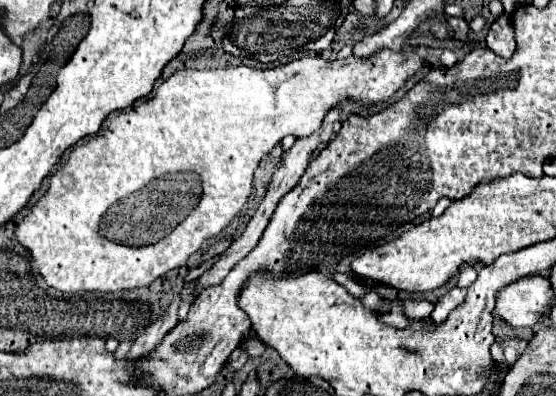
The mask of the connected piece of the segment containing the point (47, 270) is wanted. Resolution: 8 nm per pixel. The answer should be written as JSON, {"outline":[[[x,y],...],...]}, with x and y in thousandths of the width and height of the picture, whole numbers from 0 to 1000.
{"outline":[[[680,126],[665,146],[640,146],[626,141],[619,152],[583,152],[576,141],[550,141],[540,152],[529,152],[514,167],[504,172],[486,172],[486,177],[460,177],[446,167],[424,167],[424,172],[399,172],[399,177],[320,177],[306,197],[299,197],[284,232],[266,253],[248,268],[227,273],[212,283],[198,313],[173,343],[162,348],[158,359],[129,374],[122,404],[94,439],[90,470],[83,490],[50,530],[47,551],[29,566],[29,606],[54,636],[58,657],[68,672],[68,687],[83,707],[86,722],[108,732],[108,737],[216,737],[216,732],[237,732],[237,727],[255,727],[277,712],[281,702],[295,697],[299,687],[324,677],[335,667],[342,641],[349,641],[367,606],[392,596],[392,586],[417,561],[417,551],[432,535],[446,495],[453,490],[453,444],[468,414],[468,404],[511,348],[511,343],[532,343],[532,348],[550,348],[565,338],[583,293],[597,278],[608,273],[619,258],[640,258],[651,273],[665,273],[673,263],[698,258],[755,172],[763,167],[763,141],[755,141],[748,126]]]}

